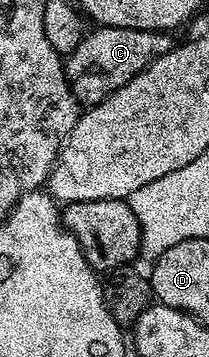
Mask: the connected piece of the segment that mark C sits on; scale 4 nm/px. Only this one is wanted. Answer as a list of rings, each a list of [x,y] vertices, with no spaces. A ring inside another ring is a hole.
[[[94,27],[86,31],[79,46],[75,46],[75,50],[68,53],[64,61],[69,89],[82,105],[95,105],[107,99],[110,94],[119,90],[127,82],[131,82],[131,78],[139,75],[155,58],[169,53],[175,47],[173,38],[170,33],[161,31]]]

